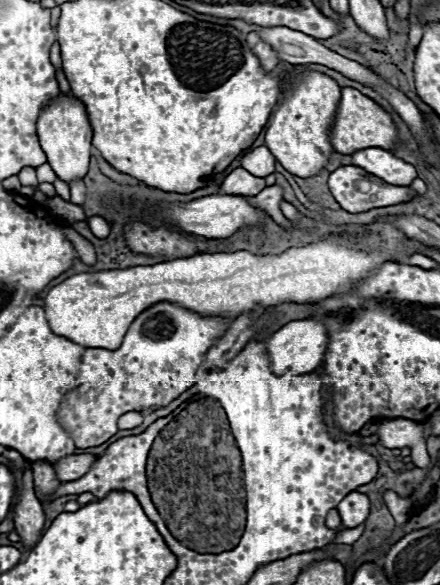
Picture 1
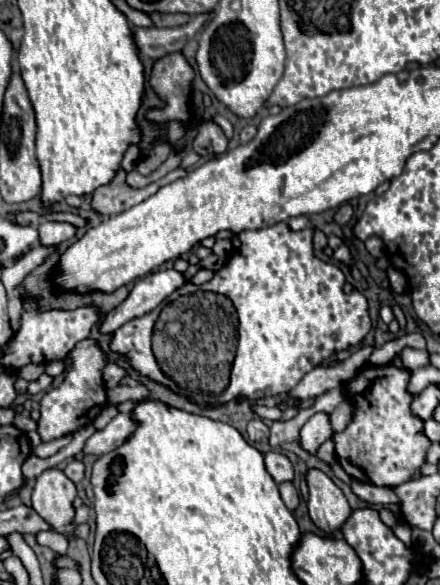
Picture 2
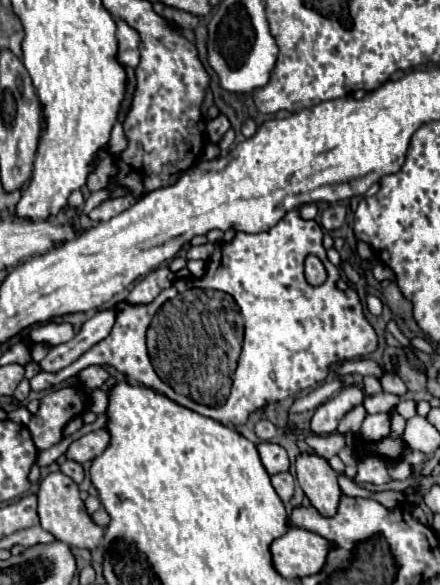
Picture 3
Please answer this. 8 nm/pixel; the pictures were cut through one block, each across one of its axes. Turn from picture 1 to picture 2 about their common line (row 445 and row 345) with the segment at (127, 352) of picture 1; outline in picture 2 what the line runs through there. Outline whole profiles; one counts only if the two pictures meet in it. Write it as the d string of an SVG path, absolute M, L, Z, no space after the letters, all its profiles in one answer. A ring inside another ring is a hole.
M88 338L88 340L78 342L70 350L64 364L66 364L64 382L58 388L44 394L44 398L40 400L38 434L40 434L42 442L62 438L66 434L74 434L76 430L92 424L108 402L106 386L104 386L104 378L102 378L104 366L108 364L108 354L102 350L98 340Z

